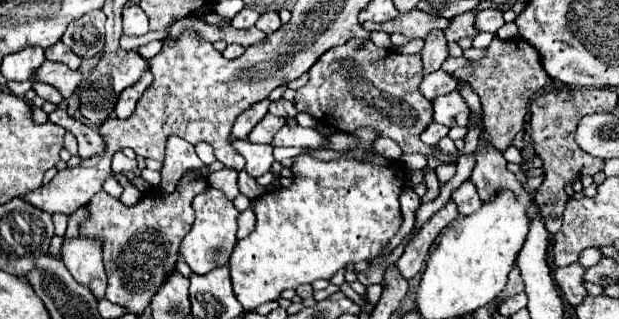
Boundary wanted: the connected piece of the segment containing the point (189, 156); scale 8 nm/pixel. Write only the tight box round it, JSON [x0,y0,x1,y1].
[158,135,210,195]

